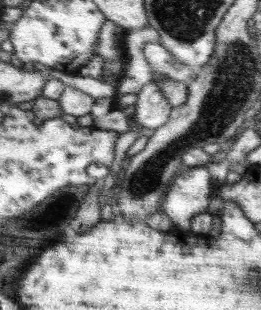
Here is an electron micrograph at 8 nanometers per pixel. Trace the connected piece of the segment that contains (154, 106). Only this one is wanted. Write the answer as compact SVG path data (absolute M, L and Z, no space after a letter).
M155 79L141 88L134 105L135 122L154 130L168 121L172 109L168 99L159 91L159 86L155 85Z

